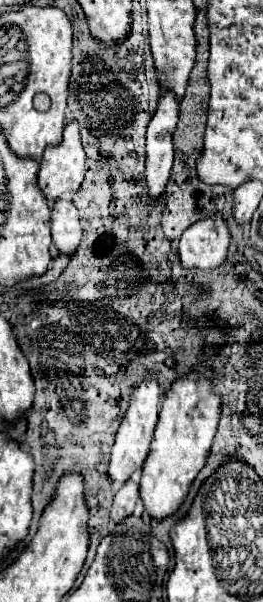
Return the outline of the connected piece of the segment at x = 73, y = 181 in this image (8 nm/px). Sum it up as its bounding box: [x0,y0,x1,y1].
[39,119,85,201]

